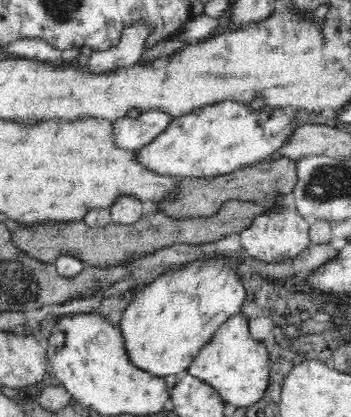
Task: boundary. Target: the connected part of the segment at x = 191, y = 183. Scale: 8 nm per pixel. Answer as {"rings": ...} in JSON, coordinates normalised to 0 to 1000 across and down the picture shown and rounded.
{"rings":[[[809,372],[778,386],[744,384],[729,396],[687,400],[678,408],[627,422],[524,424],[513,436],[513,463],[499,477],[459,482],[450,501],[470,504],[481,518],[516,523],[595,518],[618,511],[641,482],[670,477],[721,480],[724,484],[772,492],[789,472],[835,460],[852,434],[846,391],[852,381]]]}

